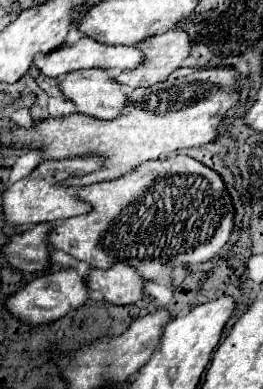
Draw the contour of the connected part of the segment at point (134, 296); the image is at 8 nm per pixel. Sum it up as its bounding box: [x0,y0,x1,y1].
[88,264,146,304]

